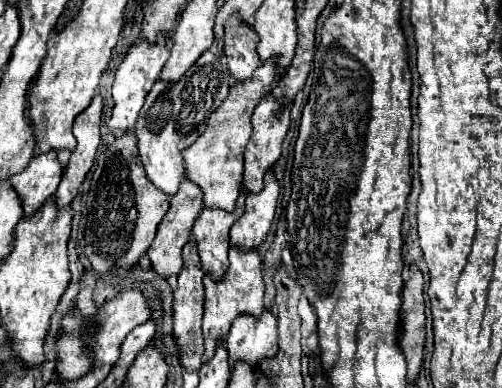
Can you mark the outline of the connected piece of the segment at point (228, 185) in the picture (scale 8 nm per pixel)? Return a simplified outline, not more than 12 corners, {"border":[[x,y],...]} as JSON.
{"border":[[276,62],[236,82],[186,148],[184,176],[210,208],[234,210],[252,112]]}

